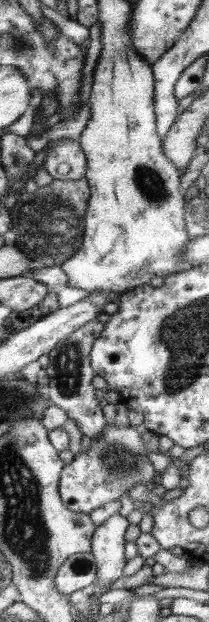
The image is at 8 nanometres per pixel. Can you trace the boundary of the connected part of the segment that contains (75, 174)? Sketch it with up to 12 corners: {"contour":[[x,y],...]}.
{"contour":[[78,140],[47,144],[43,169],[54,180],[85,178],[87,159]]}

